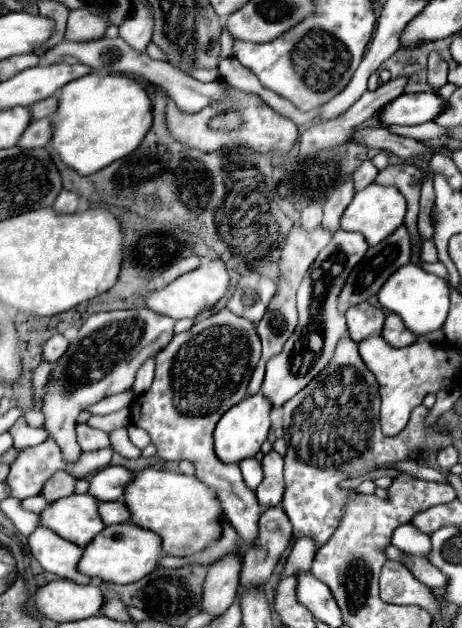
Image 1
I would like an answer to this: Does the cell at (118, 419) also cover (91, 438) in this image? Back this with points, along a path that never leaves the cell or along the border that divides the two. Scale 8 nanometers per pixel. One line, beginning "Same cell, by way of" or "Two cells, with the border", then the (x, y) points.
Two cells, with the border (87, 423), (90, 427), (93, 427), (94, 429), (100, 429), (100, 431), (105, 431), (109, 434)

